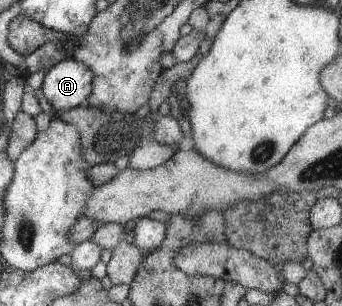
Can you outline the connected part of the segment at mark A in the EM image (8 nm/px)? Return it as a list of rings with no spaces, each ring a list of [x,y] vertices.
[[[75,56],[64,58],[46,73],[41,89],[58,113],[80,107],[93,92],[95,73]]]

